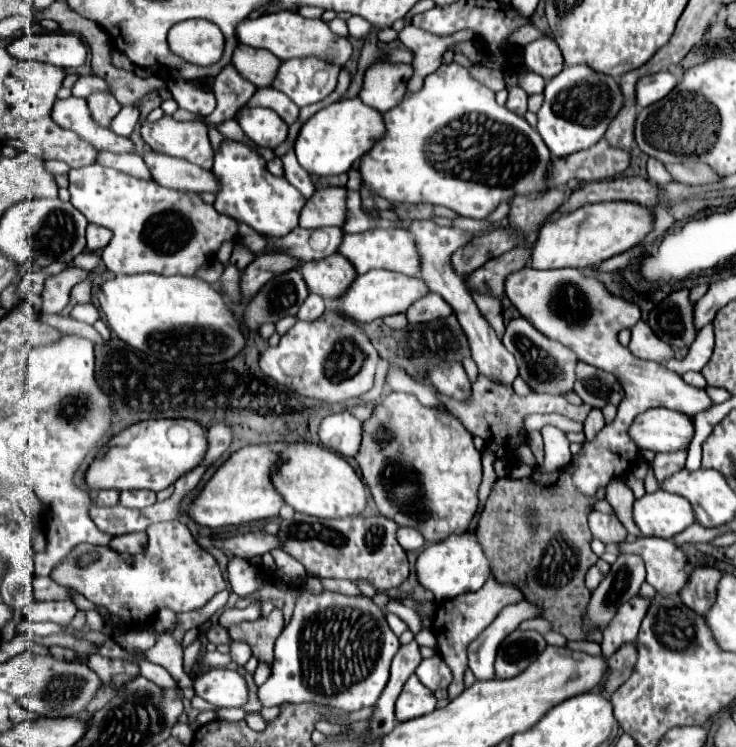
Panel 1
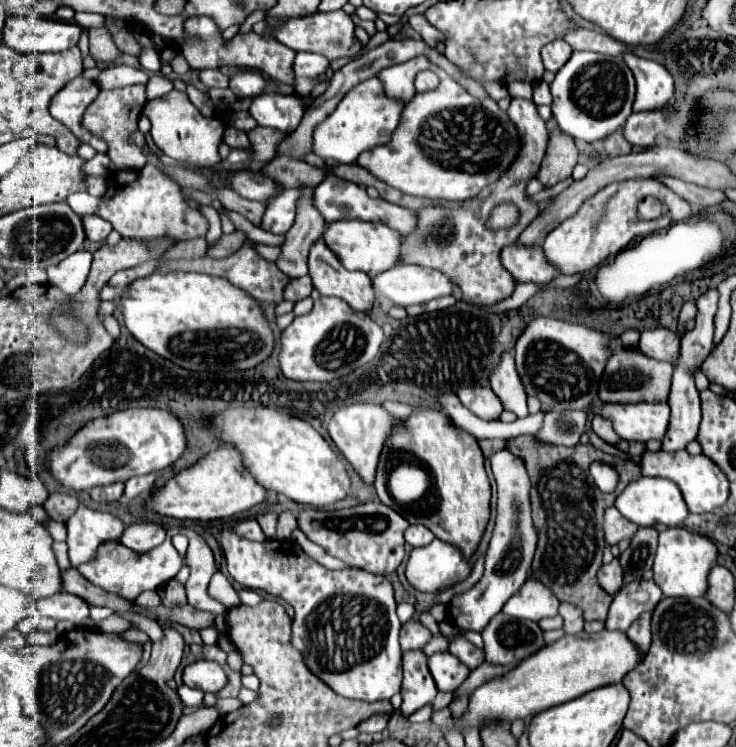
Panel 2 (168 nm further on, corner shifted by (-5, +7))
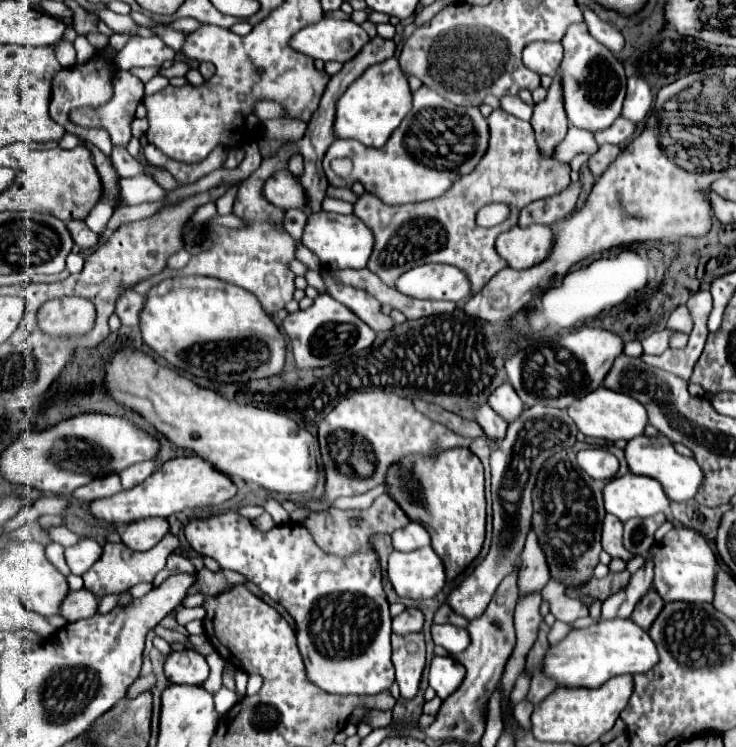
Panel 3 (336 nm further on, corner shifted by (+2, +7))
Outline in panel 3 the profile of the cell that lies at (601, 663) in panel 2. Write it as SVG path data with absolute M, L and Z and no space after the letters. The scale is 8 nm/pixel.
M608 619L600 621L600 625L592 625L586 629L574 629L562 639L558 645L550 647L544 661L542 671L556 679L558 685L570 687L600 687L608 679L626 673L646 673L660 661L654 641L648 631L636 627L632 619Z

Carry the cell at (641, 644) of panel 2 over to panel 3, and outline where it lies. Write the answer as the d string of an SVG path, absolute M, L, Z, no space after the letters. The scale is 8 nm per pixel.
M650 589L650 591L644 595L644 599L638 601L638 605L636 605L634 613L632 613L632 621L638 623L644 631L648 631L650 625L654 623L654 619L660 615L662 607L664 607L662 597L656 593L656 589Z

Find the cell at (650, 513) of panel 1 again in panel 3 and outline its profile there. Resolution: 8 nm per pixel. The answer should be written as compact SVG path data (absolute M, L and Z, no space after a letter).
M626 473L606 483L604 507L620 521L628 521L632 517L650 517L666 511L670 499L664 495L656 479Z

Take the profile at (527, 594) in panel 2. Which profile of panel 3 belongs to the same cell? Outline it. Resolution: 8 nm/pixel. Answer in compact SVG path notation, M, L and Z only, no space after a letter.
M530 531L526 537L524 551L520 555L520 573L518 573L520 595L542 591L548 579L550 579L550 569L546 563L546 555L536 539L536 533Z

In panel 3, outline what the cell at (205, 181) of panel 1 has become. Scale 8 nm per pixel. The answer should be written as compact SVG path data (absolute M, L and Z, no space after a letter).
M276 171L264 185L264 195L270 203L274 203L280 209L304 209L306 207L306 193L300 185L298 177L290 171Z

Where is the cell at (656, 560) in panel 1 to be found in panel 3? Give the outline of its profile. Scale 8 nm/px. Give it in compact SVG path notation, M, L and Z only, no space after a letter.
M674 527L662 541L654 543L654 589L664 601L686 603L712 603L716 581L716 555L706 543L704 535L688 529Z

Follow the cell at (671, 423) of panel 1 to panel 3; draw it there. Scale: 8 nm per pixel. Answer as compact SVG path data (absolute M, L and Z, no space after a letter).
M600 385L592 393L576 399L570 407L566 407L566 413L572 417L572 421L580 429L580 433L584 433L586 437L594 437L594 439L608 439L608 441L626 439L626 441L630 441L630 439L642 435L644 427L648 425L646 409L636 399L632 399L630 395L624 395L624 393L610 391L604 385Z

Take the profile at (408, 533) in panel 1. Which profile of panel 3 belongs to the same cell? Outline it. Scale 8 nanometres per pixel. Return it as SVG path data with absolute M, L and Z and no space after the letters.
M410 521L406 527L392 533L392 545L396 551L414 551L430 545L430 535L420 523Z

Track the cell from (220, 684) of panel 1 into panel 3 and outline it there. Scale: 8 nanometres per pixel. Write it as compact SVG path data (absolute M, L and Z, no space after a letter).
M190 649L170 653L164 663L164 675L170 683L182 685L200 685L208 677L208 663L206 659Z

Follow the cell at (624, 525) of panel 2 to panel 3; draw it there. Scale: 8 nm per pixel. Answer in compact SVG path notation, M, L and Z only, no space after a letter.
M606 515L602 525L602 547L610 557L618 557L622 561L630 561L632 553L622 545L622 521L614 515Z

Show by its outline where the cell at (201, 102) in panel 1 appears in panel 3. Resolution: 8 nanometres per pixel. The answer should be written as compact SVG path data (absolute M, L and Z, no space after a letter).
M134 37L116 53L116 65L126 71L150 65L160 67L168 59L174 59L174 51L160 37Z

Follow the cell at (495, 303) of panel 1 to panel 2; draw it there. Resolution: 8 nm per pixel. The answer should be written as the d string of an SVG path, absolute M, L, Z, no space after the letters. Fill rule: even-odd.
M519 97L511 99L507 113L511 121L525 135L523 137L523 159L519 159L519 163L515 163L515 167L511 167L511 171L507 171L507 175L503 175L499 183L487 187L483 195L469 201L461 209L439 209L439 207L419 209L419 231L415 231L411 239L403 237L403 261L405 263L419 263L419 265L427 265L427 267L445 271L447 277L451 275L455 279L461 291L461 299L477 303L477 305L499 303L511 297L515 291L517 283L515 279L511 279L509 271L501 267L499 255L501 255L501 249L511 245L521 235L521 231L533 221L531 211L535 211L535 203L527 201L525 185L529 183L529 179L537 175L537 169L547 149L547 139L549 139L547 125L539 117L537 107L531 99L519 99ZM503 203L513 203L519 209L519 221L513 227L493 231L487 227L487 219L491 217L491 211Z

